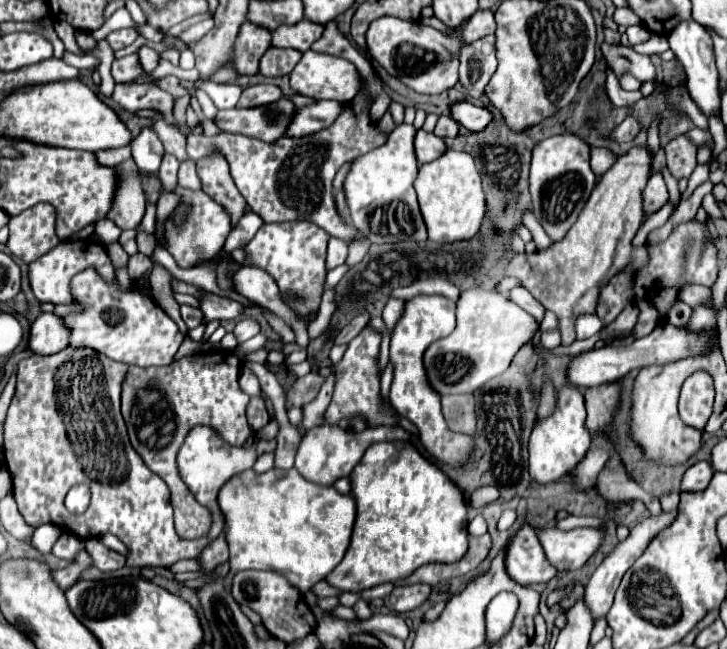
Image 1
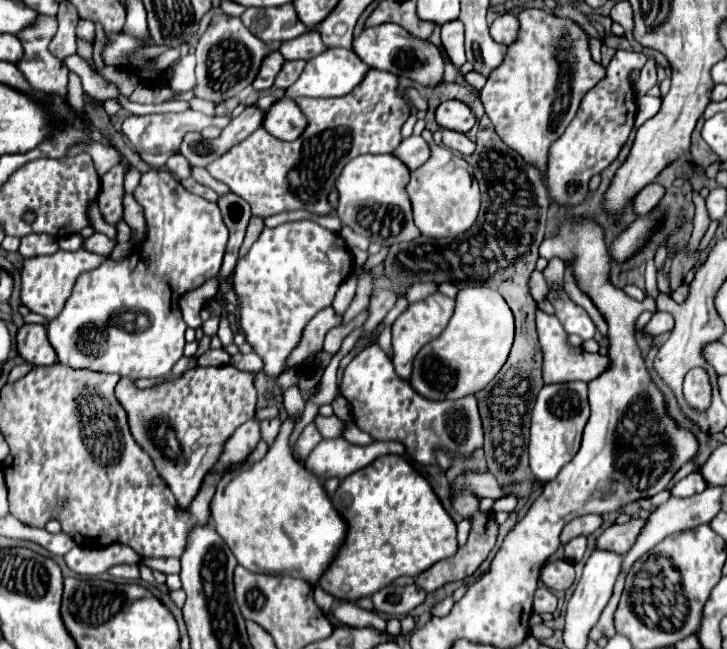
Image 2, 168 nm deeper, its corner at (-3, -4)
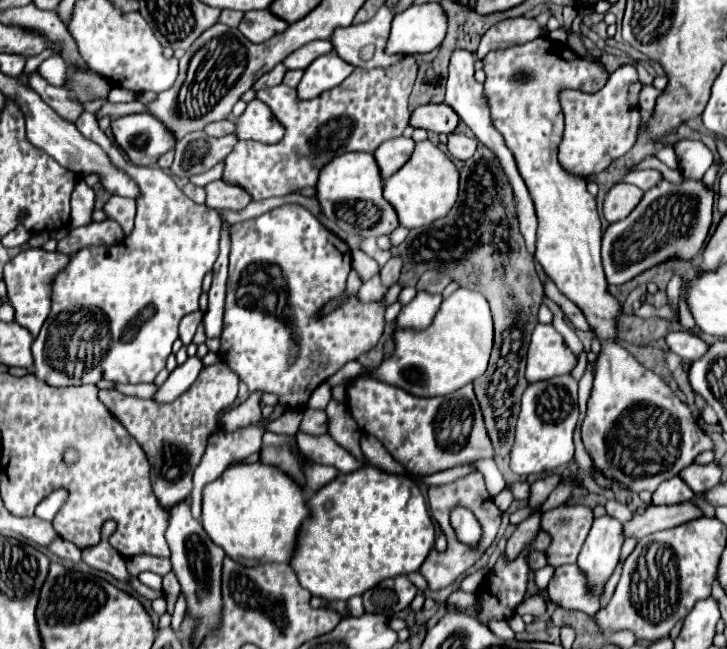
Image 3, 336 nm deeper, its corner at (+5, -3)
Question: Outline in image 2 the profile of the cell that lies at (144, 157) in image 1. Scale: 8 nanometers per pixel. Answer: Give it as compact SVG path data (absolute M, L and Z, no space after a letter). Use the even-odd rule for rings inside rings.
M198 111L160 113L160 115L142 115L142 117L130 115L122 125L122 133L130 139L136 153L142 157L142 161L146 161L150 167L164 167L168 157L178 153L178 147L180 147L186 133L202 131L208 125L224 127L224 125L228 125L228 121L230 121L230 117L208 117L208 115L198 113Z

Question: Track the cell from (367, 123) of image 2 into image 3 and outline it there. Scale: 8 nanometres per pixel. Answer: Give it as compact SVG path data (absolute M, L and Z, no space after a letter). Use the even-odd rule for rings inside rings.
M412 56L404 58L402 62L390 68L372 68L372 70L356 68L340 86L326 90L312 100L300 100L296 96L296 88L290 88L284 84L278 84L276 88L260 90L256 96L268 104L277 120L285 127L284 140L280 140L278 144L238 142L230 152L230 156L224 160L222 178L228 184L234 184L244 192L248 192L254 202L274 198L274 196L288 196L302 188L314 188L318 180L318 172L334 156L340 156L344 152L374 152L382 142L402 136L402 130L410 120L408 96L416 80L416 70L418 66Z

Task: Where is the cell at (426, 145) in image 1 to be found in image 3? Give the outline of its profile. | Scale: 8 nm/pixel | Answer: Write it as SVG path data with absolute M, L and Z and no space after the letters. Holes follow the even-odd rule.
M400 136L400 138L394 138L394 140L380 144L380 148L374 152L374 158L380 166L382 178L386 180L394 172L398 172L398 168L410 160L412 152L414 152L414 140L412 138Z

